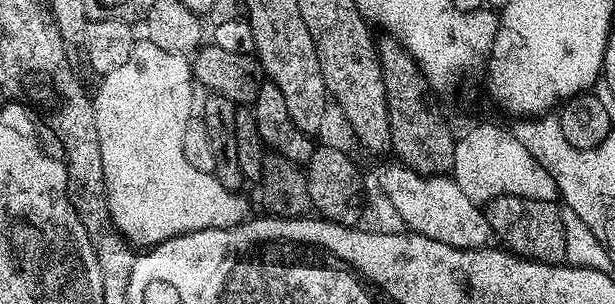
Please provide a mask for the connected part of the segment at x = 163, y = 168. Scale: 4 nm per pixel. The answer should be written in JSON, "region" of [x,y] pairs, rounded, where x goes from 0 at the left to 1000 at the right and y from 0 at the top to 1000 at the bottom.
{"region":[[[224,138],[215,178],[208,178],[208,204],[171,240],[164,263],[166,280],[151,293],[150,326],[174,635],[193,632],[211,658],[239,658],[270,684],[291,671],[315,711],[315,724],[193,720],[192,757],[205,793],[218,809],[249,809],[299,763],[371,750],[402,720],[393,638],[372,632],[354,592],[306,546],[306,520],[299,520],[293,464],[299,457],[299,414],[312,391],[309,365],[319,355],[317,260],[302,184],[260,164],[260,151],[242,138]]]}

